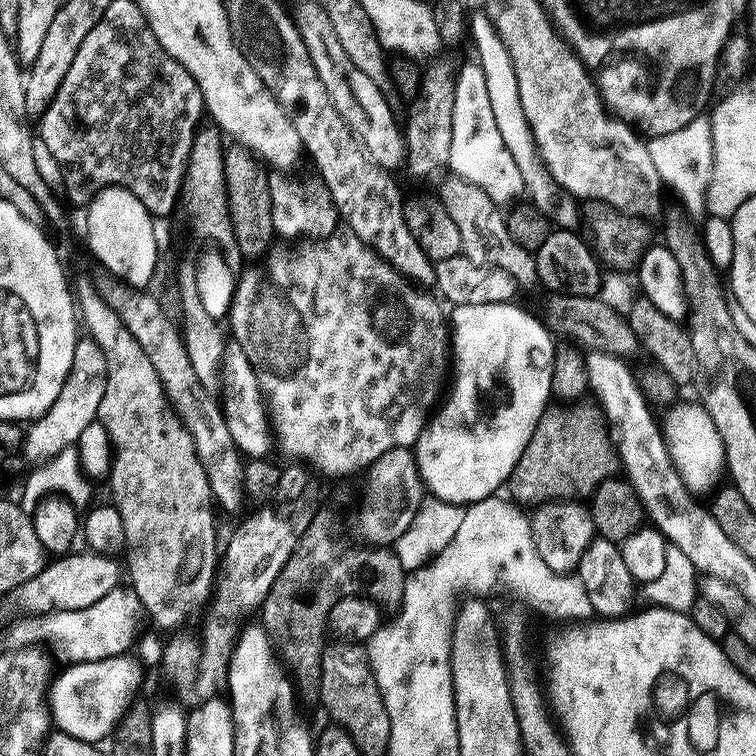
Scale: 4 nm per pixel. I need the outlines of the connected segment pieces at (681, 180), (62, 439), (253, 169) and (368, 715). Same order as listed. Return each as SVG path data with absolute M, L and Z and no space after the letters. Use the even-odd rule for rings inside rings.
M704 114L691 120L682 130L670 134L654 136L647 143L650 158L658 169L661 183L678 196L683 211L689 219L699 220L705 217L707 208L705 196L713 176L713 130L711 119Z
M90 338L77 339L74 359L71 362L71 372L59 390L58 397L51 404L48 411L36 418L26 429L22 438L22 452L24 448L24 456L33 464L41 464L47 460L51 460L58 455L62 449L73 447L82 430L91 422L97 419L97 408L101 404L98 396L100 386L94 386L94 348L90 348L93 341ZM90 360L90 370L86 368ZM78 362L80 362L80 370L78 370Z
M237 144L230 147L232 148L224 152L223 162L228 219L233 226L234 238L242 256L250 258L250 256L262 255L263 257L273 247L271 244L272 240L274 241L269 175L264 172L262 174L259 161L247 148Z
M356 642L329 643L318 657L318 693L324 708L335 723L350 734L362 750L387 745L390 738L390 717L383 704L378 682L372 673L367 651Z

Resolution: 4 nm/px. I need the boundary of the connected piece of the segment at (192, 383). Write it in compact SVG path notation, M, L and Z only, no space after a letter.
M127 286L120 287L121 298L109 297L108 305L120 316L120 321L127 326L130 334L146 350L146 358L150 358L154 370L158 370L158 378L162 382L168 401L175 408L177 416L192 436L198 458L208 475L208 485L212 491L213 501L224 508L232 504L232 500L244 500L244 465L246 457L230 438L230 430L224 421L224 413L219 407L211 404L210 394L205 391L202 382L198 382L198 374L194 374L194 366L190 366L190 354L184 346L181 331L163 315L164 310L159 302L144 290L133 290Z

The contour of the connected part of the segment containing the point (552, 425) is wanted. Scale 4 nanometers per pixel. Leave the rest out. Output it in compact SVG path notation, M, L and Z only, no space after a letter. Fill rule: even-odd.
M552 406L545 410L538 426L534 426L534 434L530 434L530 442L526 442L526 450L522 450L522 458L518 458L514 470L508 475L506 488L507 491L512 491L510 496L513 501L521 505L536 506L541 502L562 502L562 494L579 494L581 498L586 498L586 490L594 486L598 476L607 480L613 475L614 451L609 443L609 435L606 433L601 417L596 412L595 414L591 407L582 406L582 426L564 426L564 407ZM535 452L540 452L541 458L544 459L544 468L536 468Z

